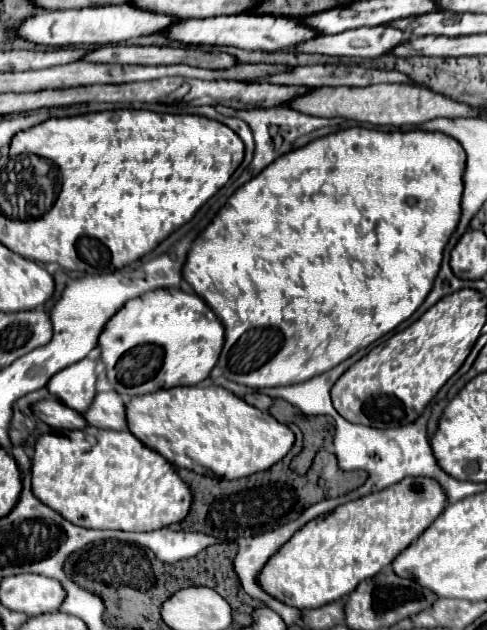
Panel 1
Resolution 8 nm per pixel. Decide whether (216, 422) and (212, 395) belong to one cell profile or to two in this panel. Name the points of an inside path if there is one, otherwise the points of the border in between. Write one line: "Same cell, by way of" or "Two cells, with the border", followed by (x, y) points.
Same cell, by way of (214, 409)

